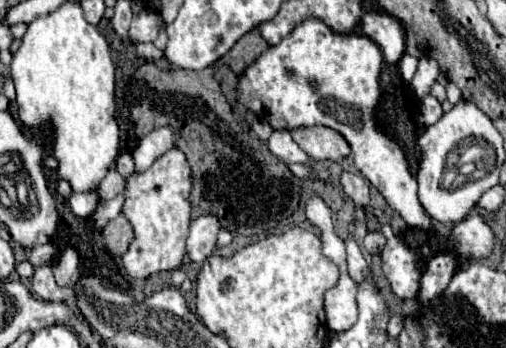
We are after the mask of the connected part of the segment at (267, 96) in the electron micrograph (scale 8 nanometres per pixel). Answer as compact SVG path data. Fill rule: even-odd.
M307 19L299 27L295 27L279 45L269 47L239 79L239 103L247 109L255 111L261 121L267 121L273 129L295 129L309 125L327 125L345 135L351 145L351 153L355 159L355 167L379 189L387 205L397 211L409 227L421 227L425 231L435 231L431 217L425 213L417 199L417 181L409 173L407 159L401 147L391 141L387 135L379 133L373 119L373 107L379 99L379 71L381 71L383 55L381 49L369 39L361 35L337 35L323 21ZM309 81L317 85L311 87Z

